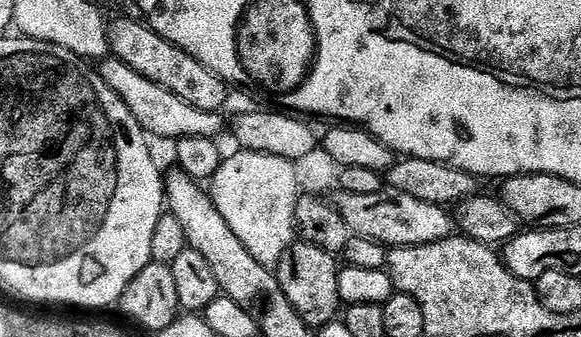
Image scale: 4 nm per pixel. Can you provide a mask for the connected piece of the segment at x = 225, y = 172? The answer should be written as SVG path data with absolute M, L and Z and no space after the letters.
M234 150L221 161L212 179L212 199L220 218L228 222L232 234L244 242L244 250L265 268L273 269L295 243L294 211L300 195L293 160Z

